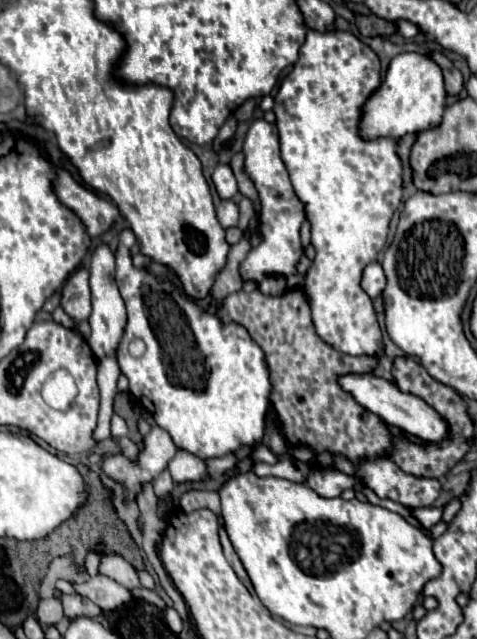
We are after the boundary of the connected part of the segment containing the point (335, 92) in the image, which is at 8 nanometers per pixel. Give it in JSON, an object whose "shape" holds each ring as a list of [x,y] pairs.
{"shape":[[[307,30],[307,38],[303,42],[303,46],[299,48],[299,60],[295,62],[293,70],[287,74],[287,78],[281,82],[279,92],[275,96],[275,116],[277,116],[277,128],[279,128],[279,138],[281,138],[281,158],[287,166],[293,190],[297,194],[297,198],[303,202],[305,206],[305,216],[311,224],[311,244],[315,246],[315,260],[311,270],[307,272],[305,278],[305,294],[313,312],[313,324],[315,330],[319,334],[319,338],[323,342],[327,342],[329,346],[333,346],[335,350],[349,354],[349,356],[381,356],[383,354],[383,344],[381,344],[381,328],[375,316],[375,308],[371,298],[365,294],[365,290],[361,288],[361,274],[363,268],[371,262],[377,260],[377,254],[385,248],[387,244],[387,232],[389,232],[389,220],[393,216],[393,212],[397,210],[401,196],[403,196],[403,162],[397,154],[397,140],[395,138],[375,138],[375,140],[363,140],[359,136],[359,122],[361,122],[361,114],[363,114],[363,106],[367,102],[367,98],[381,86],[381,64],[377,54],[363,44],[359,38],[355,38],[351,32],[343,32],[343,30],[333,30],[333,32],[319,32],[319,30]]]}

